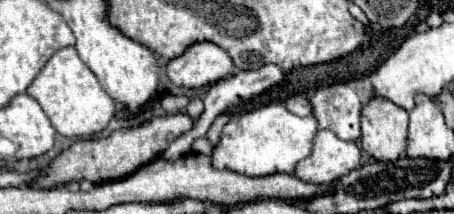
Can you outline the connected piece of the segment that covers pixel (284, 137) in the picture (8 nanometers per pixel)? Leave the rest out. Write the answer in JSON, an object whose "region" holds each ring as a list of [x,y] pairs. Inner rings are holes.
{"region":[[[265,105],[253,113],[231,119],[213,147],[211,161],[215,169],[229,169],[249,177],[263,177],[273,173],[293,175],[295,165],[311,153],[311,145],[317,133],[315,117],[299,117],[285,109],[285,105]]]}

